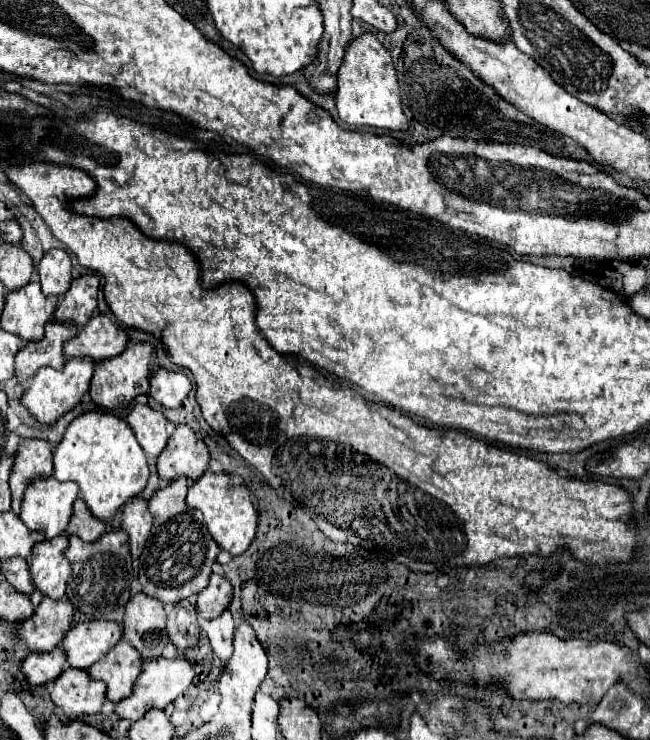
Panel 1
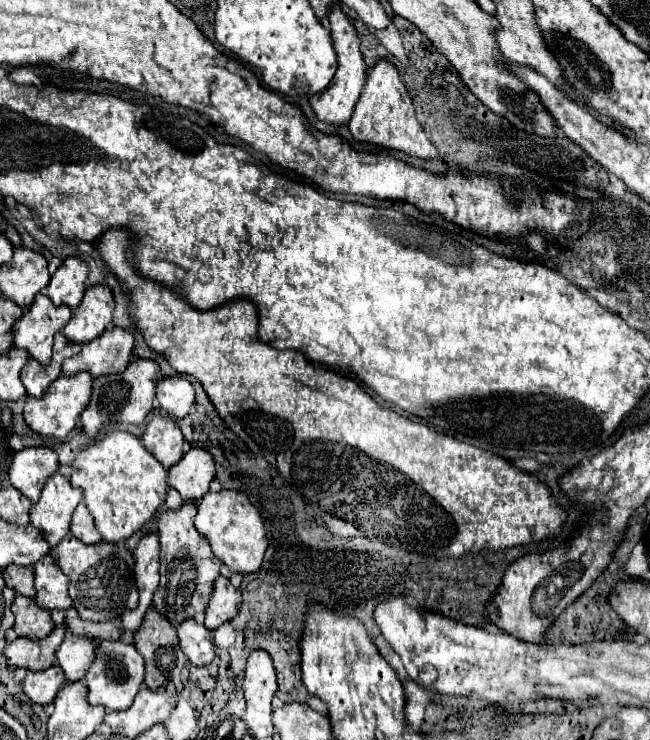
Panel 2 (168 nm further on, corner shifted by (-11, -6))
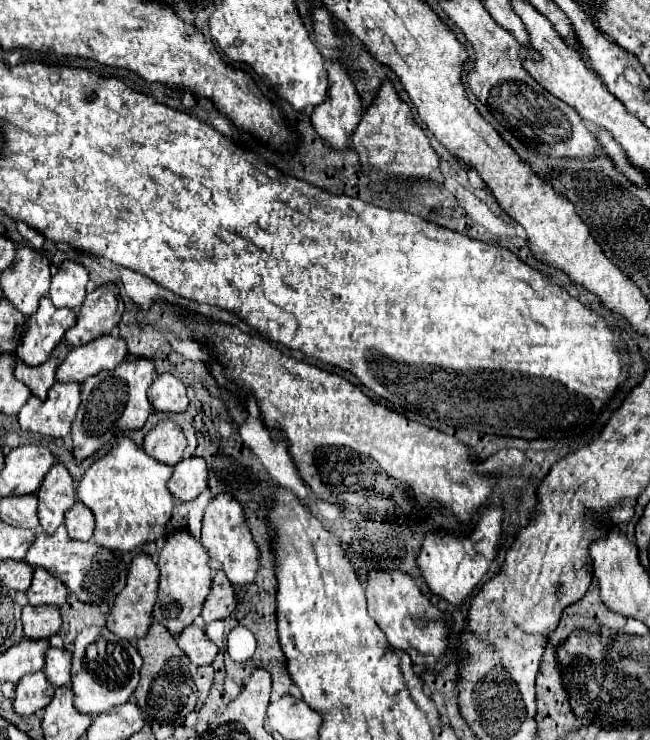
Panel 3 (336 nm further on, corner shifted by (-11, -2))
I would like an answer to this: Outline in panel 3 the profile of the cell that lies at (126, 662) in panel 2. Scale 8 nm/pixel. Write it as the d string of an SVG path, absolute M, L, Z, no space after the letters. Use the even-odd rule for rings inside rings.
M84 628L72 646L74 706L84 714L98 716L108 708L126 704L136 690L140 666L142 658L128 640L118 638L108 628Z

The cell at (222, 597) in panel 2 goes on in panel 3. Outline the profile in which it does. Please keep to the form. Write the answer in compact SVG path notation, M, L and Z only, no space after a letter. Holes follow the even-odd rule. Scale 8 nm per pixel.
M222 570L216 572L214 582L212 582L212 592L204 602L202 608L202 618L204 622L214 622L214 620L224 620L232 614L232 610L236 608L238 600L234 594L234 588L230 584L230 580L226 578L226 574Z

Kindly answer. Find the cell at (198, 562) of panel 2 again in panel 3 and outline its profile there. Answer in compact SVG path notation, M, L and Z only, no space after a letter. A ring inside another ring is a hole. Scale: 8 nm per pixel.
M182 526L176 528L170 536L164 538L164 546L158 550L158 568L160 568L160 588L158 600L154 606L154 618L160 620L172 634L182 632L188 624L196 620L202 612L208 592L212 592L212 576L208 550L194 538L194 534Z

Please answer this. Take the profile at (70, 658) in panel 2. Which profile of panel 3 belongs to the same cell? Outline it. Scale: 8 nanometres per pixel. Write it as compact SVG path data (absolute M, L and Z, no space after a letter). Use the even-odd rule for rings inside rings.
M48 648L44 672L54 686L72 684L72 654L68 648Z

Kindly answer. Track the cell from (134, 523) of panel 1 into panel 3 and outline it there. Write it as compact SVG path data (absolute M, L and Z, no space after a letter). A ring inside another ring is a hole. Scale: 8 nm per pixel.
M144 552L134 556L134 560L130 564L126 586L116 596L116 600L112 604L112 612L108 614L108 622L106 622L106 626L112 632L116 632L116 636L126 638L126 640L138 640L148 632L148 626L152 622L152 608L154 608L154 602L156 602L158 580L160 580L160 570L156 568L156 562L152 560L152 556L144 554Z

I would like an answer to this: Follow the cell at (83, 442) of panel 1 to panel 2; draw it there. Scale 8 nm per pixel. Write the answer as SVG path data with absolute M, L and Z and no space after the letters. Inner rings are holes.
M110 432L86 446L72 464L70 482L82 488L84 504L94 516L102 540L110 544L128 540L160 510L166 510L166 470L140 444L140 438L128 432Z

